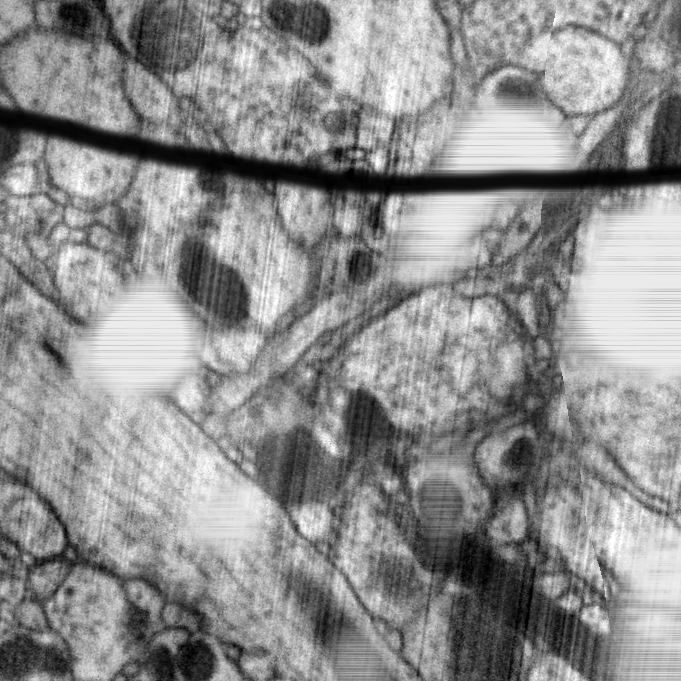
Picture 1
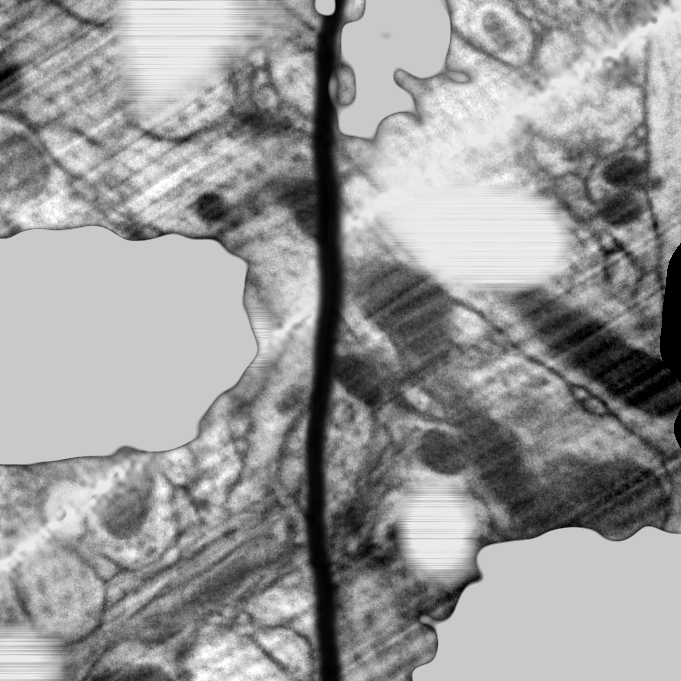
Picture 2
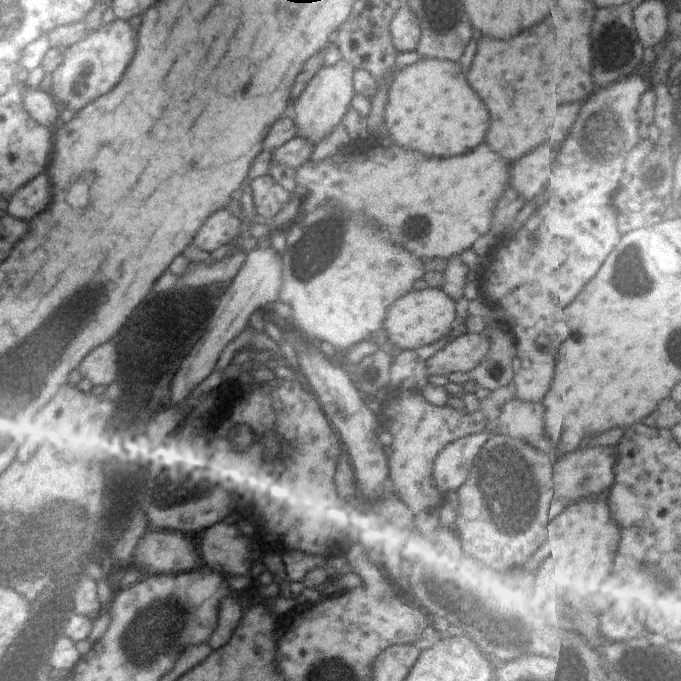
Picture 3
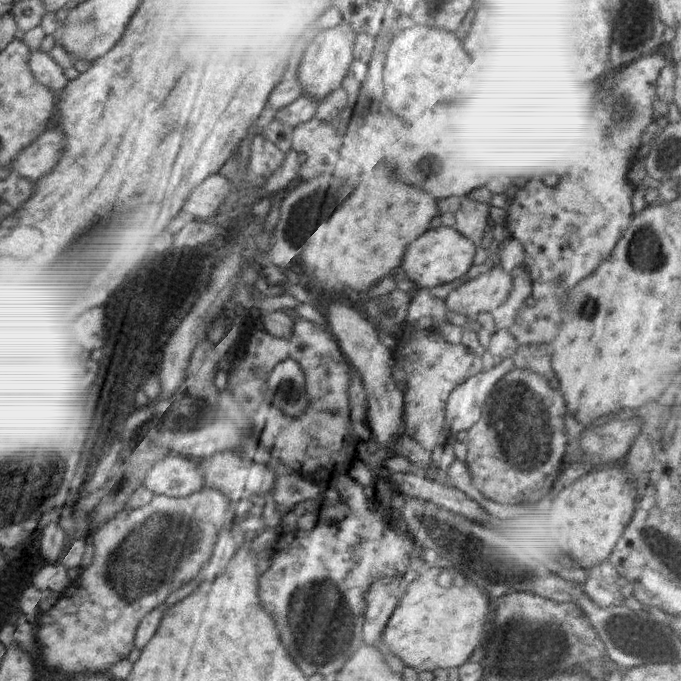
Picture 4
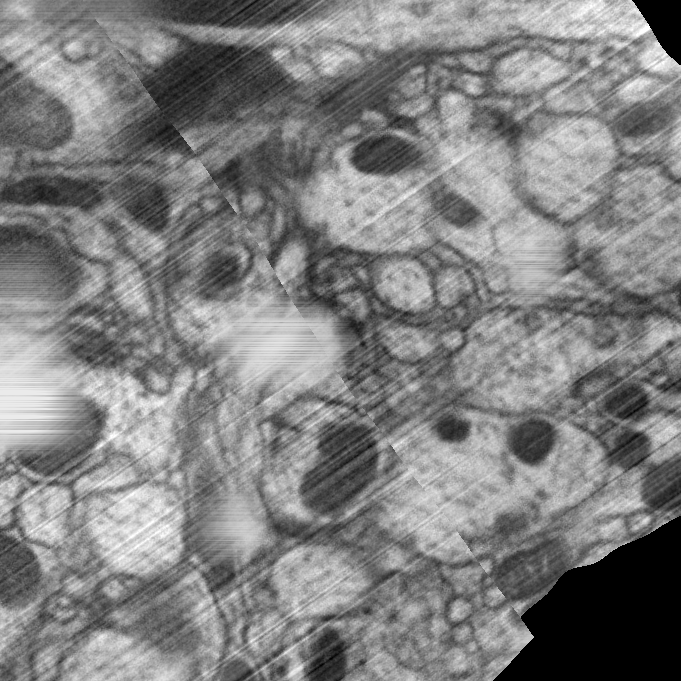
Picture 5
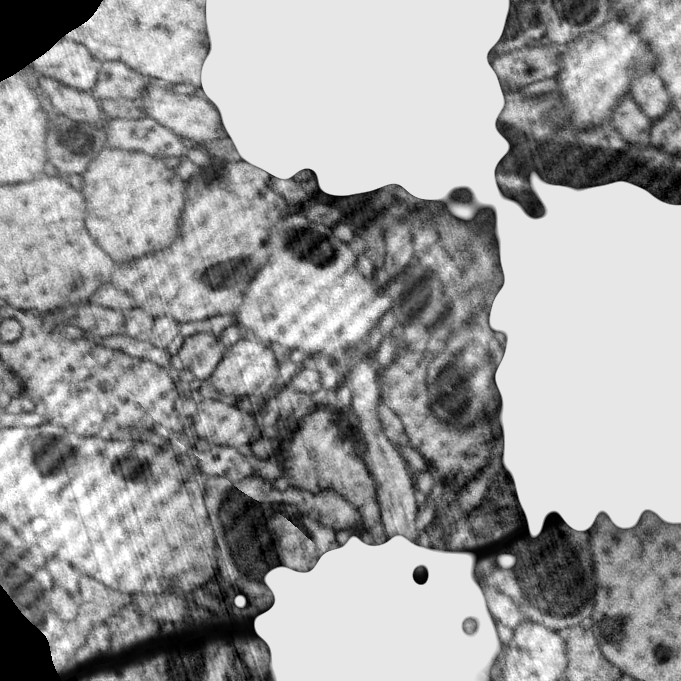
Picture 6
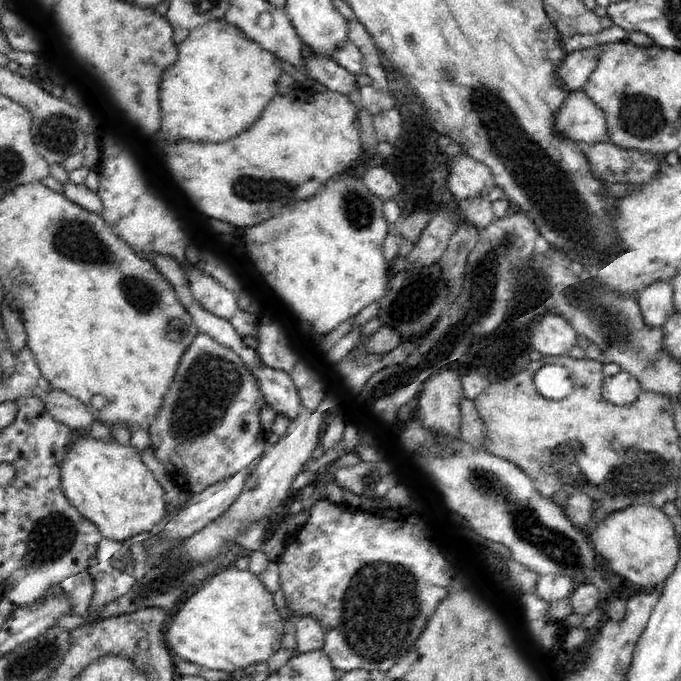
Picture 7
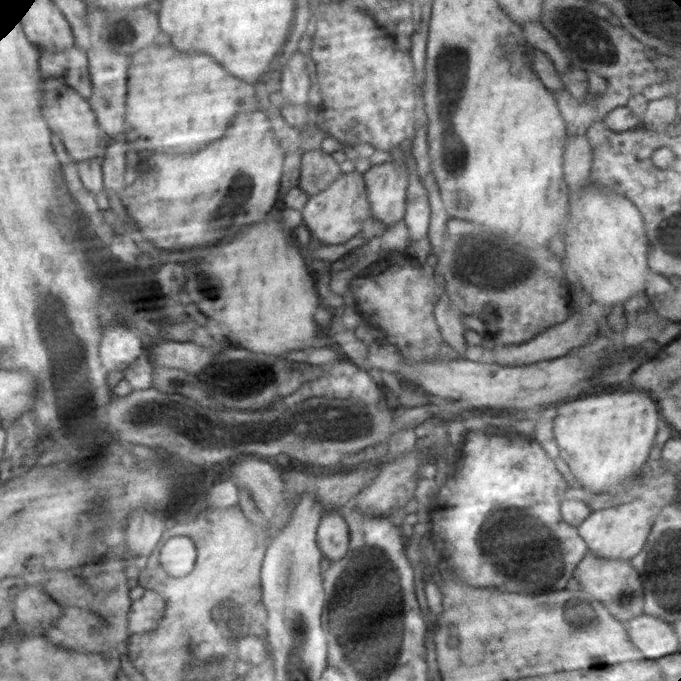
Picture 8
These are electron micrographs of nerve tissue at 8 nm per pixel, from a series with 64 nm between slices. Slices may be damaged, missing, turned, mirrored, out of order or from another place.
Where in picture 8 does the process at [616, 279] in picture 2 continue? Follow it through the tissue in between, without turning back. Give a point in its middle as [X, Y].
[68, 589]

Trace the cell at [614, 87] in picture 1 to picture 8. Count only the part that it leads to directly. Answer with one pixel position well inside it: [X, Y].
[606, 247]

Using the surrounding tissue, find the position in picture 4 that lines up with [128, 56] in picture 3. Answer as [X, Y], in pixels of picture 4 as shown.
[130, 16]

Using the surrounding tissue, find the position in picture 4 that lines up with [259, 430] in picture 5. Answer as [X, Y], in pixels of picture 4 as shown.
[437, 460]

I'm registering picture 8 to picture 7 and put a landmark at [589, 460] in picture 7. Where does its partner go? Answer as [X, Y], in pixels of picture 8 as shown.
[219, 631]

